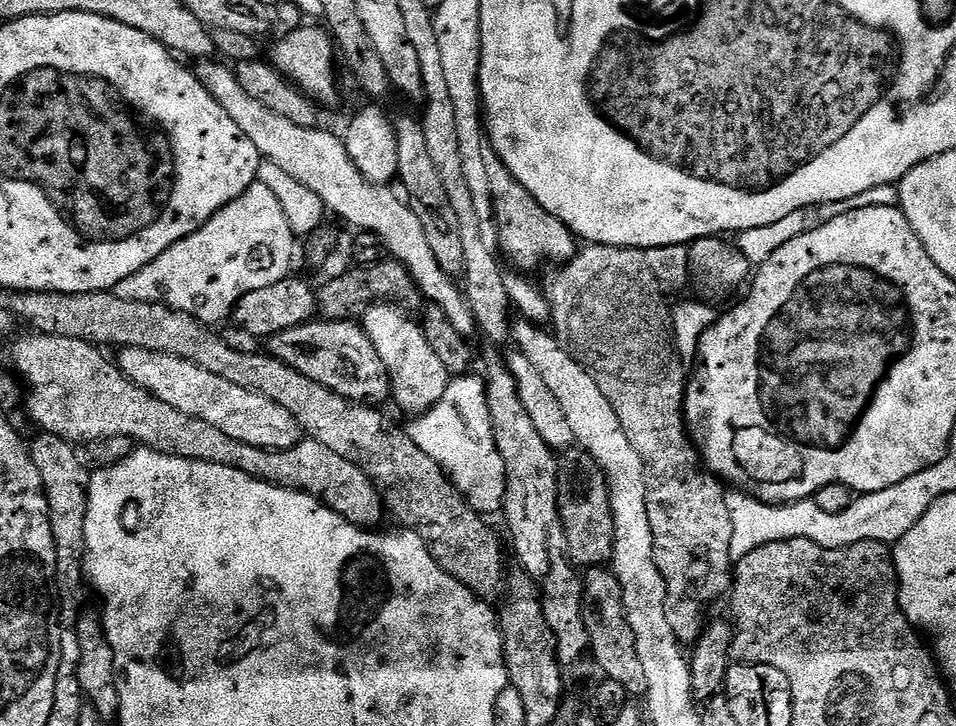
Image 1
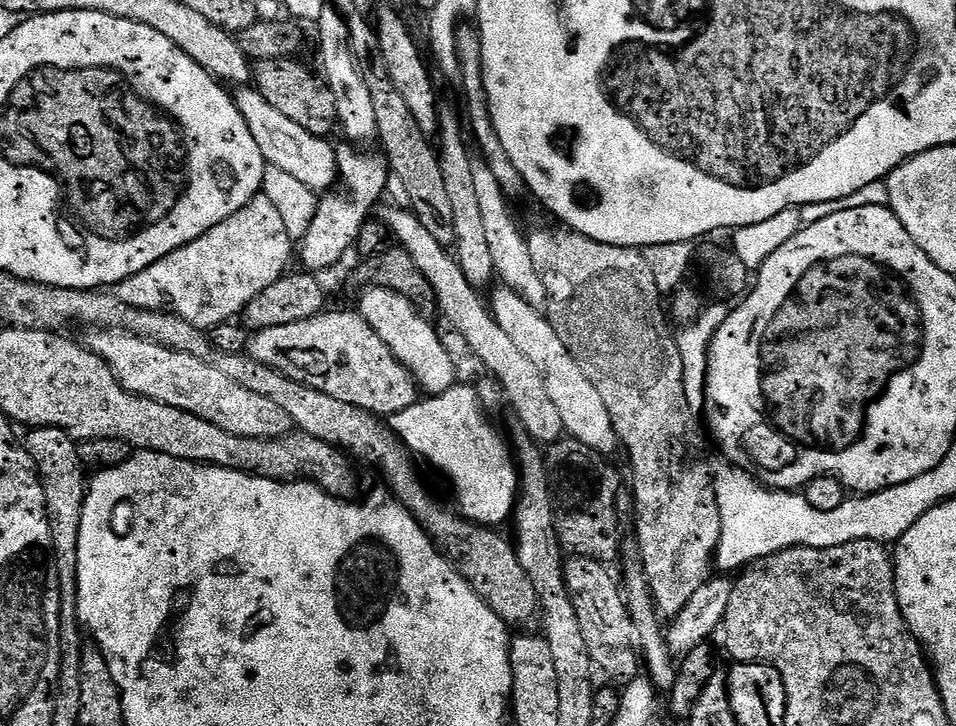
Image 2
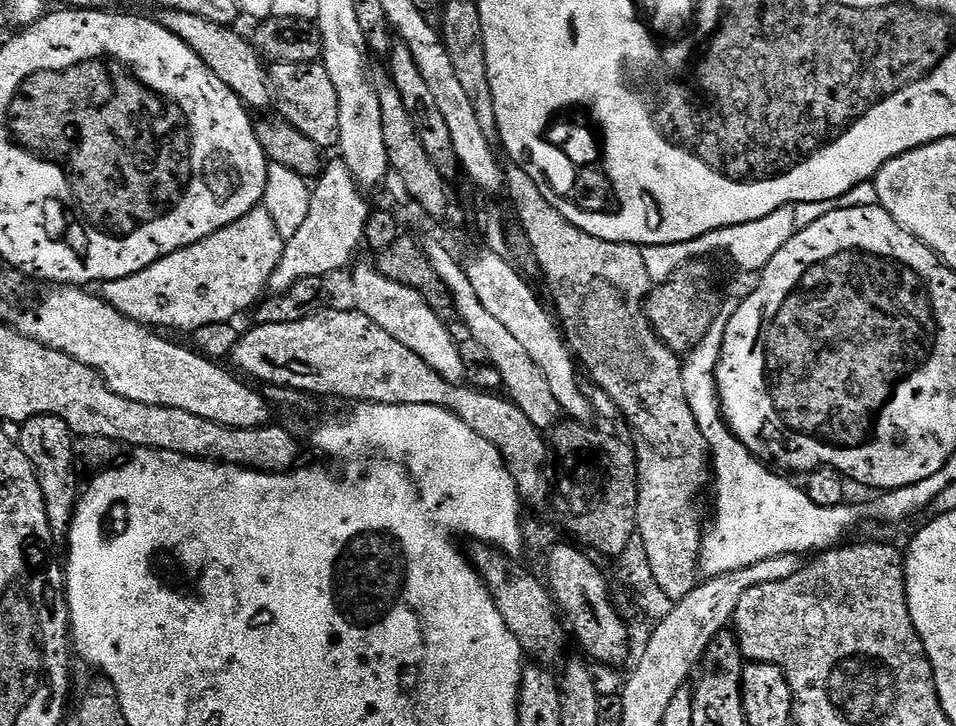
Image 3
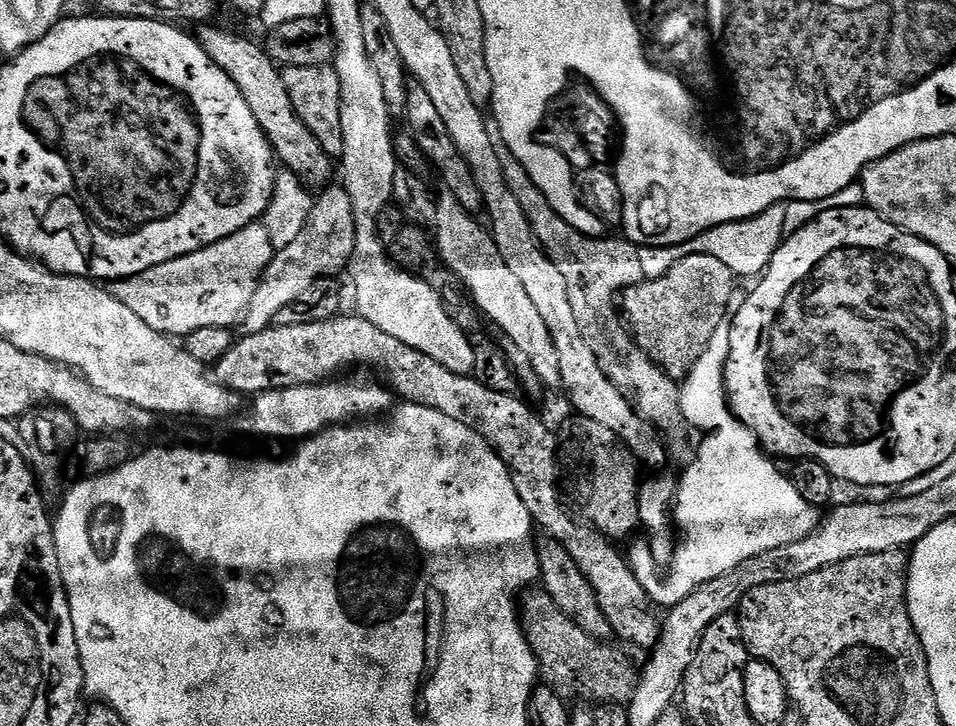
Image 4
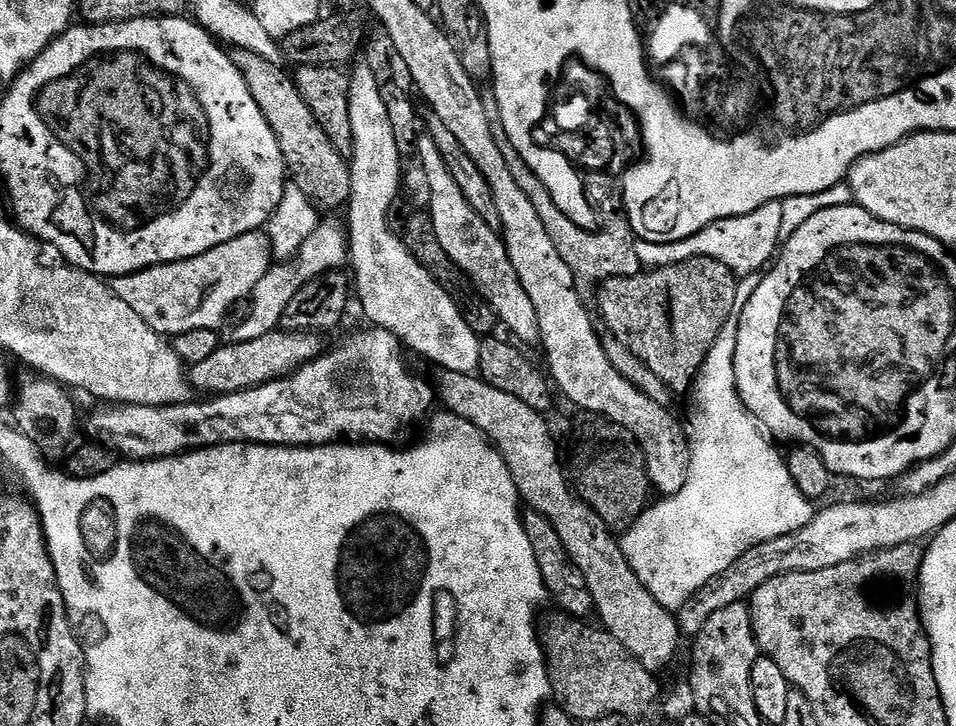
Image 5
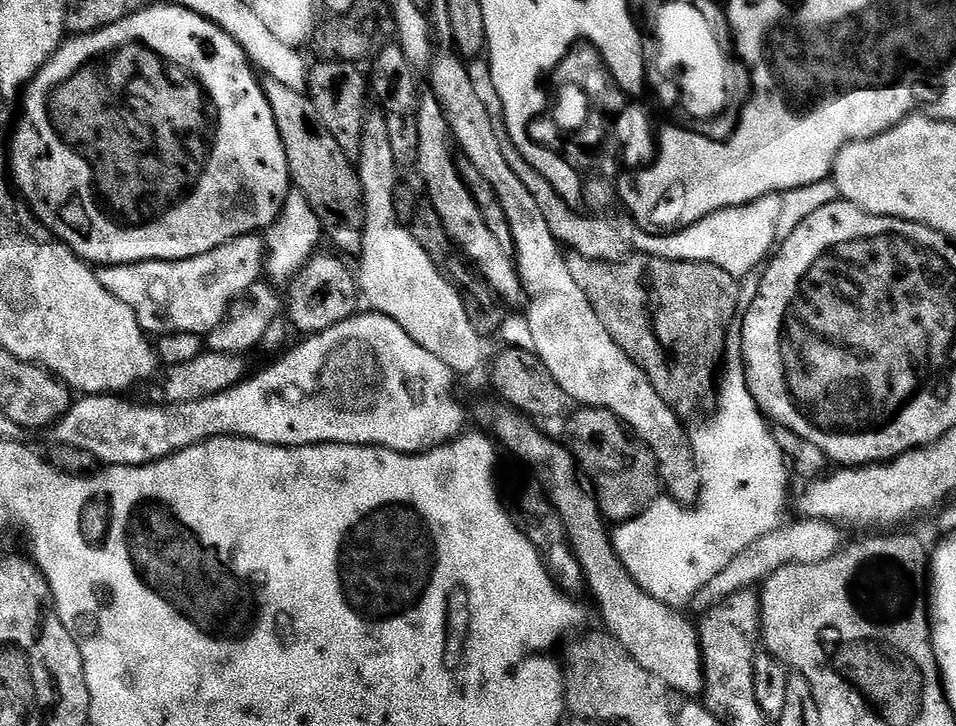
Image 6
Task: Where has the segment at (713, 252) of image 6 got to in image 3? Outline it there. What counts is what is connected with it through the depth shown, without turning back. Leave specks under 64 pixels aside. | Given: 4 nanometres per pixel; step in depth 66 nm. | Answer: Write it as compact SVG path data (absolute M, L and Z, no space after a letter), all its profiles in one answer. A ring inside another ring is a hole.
M789 206L774 210L774 214L766 214L766 218L758 218L745 224L731 224L681 244L645 244L640 248L640 253L642 262L646 262L646 274L650 274L653 285L656 286L665 284L688 261L708 258L712 251L728 252L729 258L742 271L760 274L770 262L770 258L774 258L774 254L778 254L778 250L782 250L782 246L790 242L790 238L797 230L795 210Z

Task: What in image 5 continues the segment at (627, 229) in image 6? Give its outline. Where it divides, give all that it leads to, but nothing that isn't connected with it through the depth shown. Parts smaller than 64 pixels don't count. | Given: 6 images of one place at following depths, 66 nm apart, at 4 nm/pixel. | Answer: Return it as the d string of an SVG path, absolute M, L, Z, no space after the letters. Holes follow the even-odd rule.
M482 91L480 94L482 104L488 104L487 120L492 139L495 144L500 144L498 151L502 154L502 158L506 158L506 166L510 169L510 175L514 177L514 182L518 182L518 190L522 190L526 194L526 198L530 198L531 205L538 212L538 218L542 220L542 226L546 228L546 234L550 234L558 254L562 254L562 262L566 262L566 266L570 266L579 287L584 289L590 287L591 284L596 286L603 281L612 279L613 276L632 276L641 271L642 265L631 235L615 236L612 232L587 232L586 229L579 228L556 205L551 190L540 181L539 174L527 164L529 161L520 156L518 150L514 150L514 146L506 138L506 126L502 126L502 114L498 114L498 102L492 104L494 95L495 92L490 96L485 96Z

